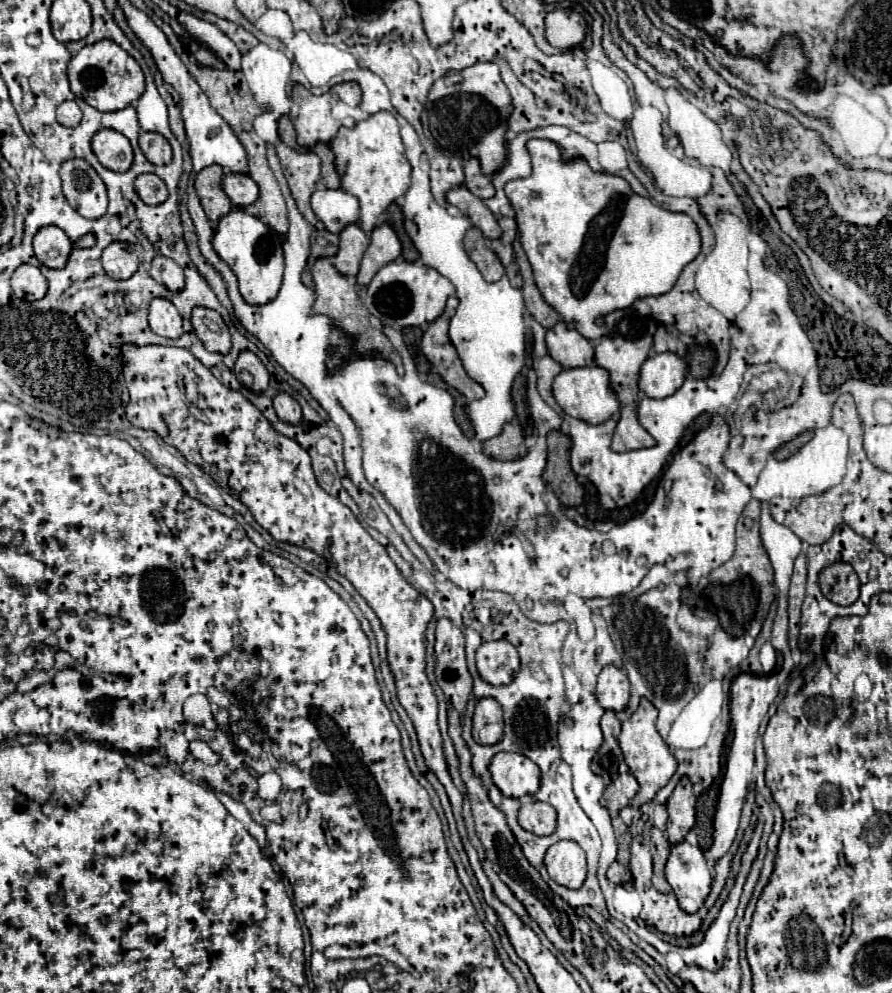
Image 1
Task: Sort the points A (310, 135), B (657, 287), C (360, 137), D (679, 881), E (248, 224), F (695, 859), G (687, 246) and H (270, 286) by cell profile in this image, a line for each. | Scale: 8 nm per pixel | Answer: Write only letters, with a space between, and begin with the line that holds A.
A
B G
C
D F
E H

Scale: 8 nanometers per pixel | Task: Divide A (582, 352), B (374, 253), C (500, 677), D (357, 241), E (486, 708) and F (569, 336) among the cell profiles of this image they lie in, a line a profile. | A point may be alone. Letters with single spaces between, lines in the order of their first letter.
A F
B
C
D
E

